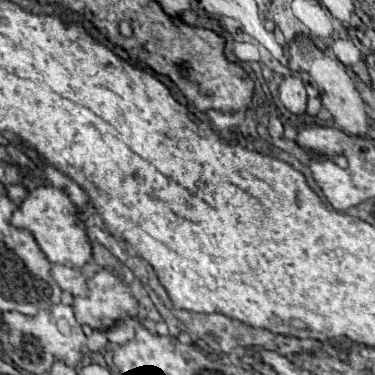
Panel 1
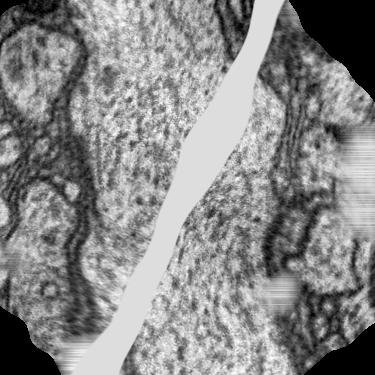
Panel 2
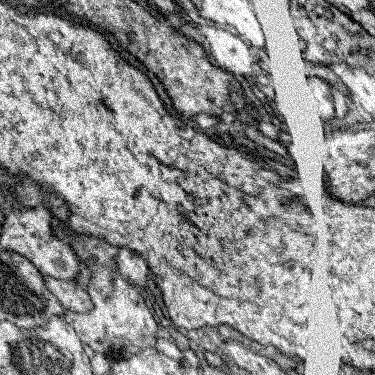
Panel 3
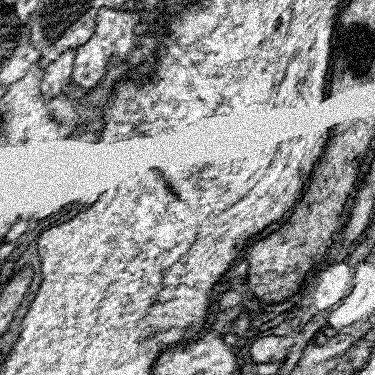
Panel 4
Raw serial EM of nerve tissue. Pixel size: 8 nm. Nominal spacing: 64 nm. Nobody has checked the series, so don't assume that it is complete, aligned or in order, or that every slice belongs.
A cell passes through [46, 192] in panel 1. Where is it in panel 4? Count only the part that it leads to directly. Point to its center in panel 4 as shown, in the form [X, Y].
[113, 30]

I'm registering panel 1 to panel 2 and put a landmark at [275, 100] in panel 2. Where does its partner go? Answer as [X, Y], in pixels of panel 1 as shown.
[186, 305]

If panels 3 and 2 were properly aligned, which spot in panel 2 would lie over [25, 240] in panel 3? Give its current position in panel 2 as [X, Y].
[341, 267]

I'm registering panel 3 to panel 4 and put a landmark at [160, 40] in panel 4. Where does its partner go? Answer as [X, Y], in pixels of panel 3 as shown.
[29, 191]

